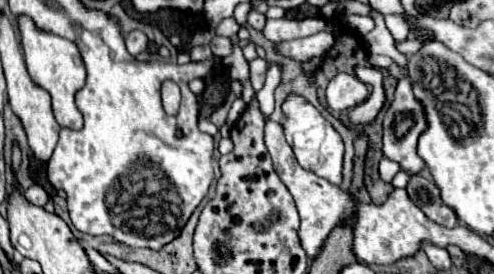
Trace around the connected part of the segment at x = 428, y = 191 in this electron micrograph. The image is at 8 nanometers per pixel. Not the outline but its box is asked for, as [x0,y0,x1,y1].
[407,174,457,228]

